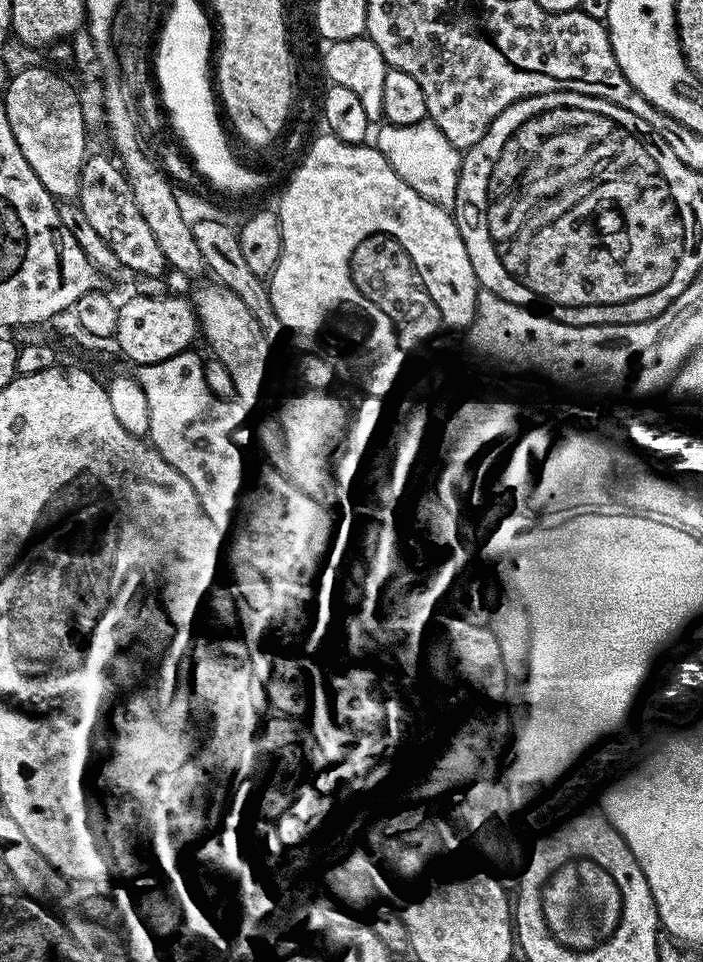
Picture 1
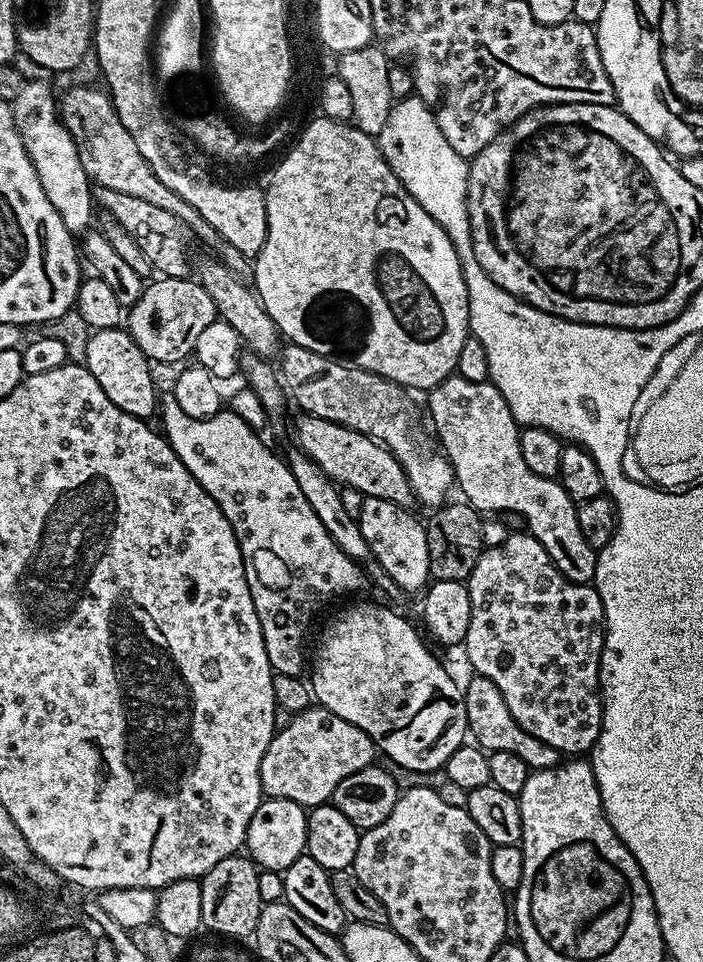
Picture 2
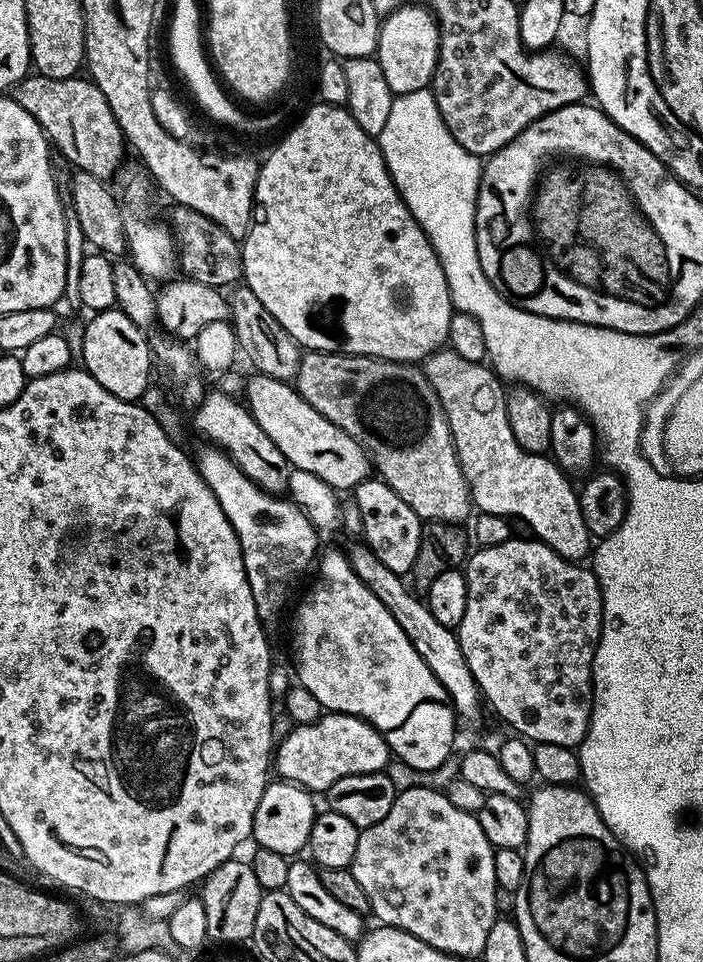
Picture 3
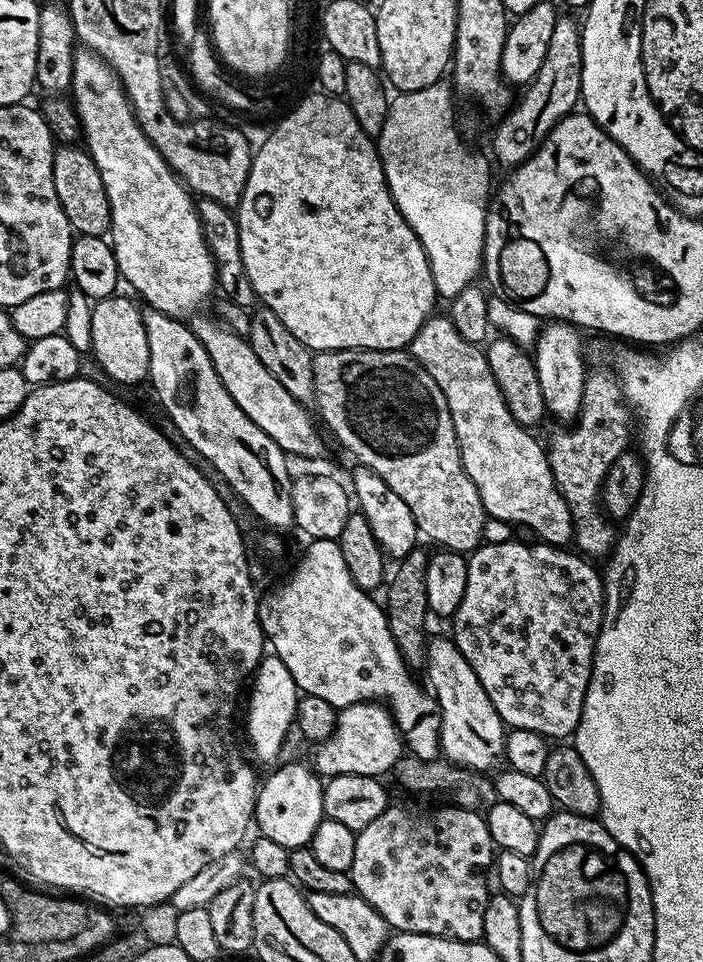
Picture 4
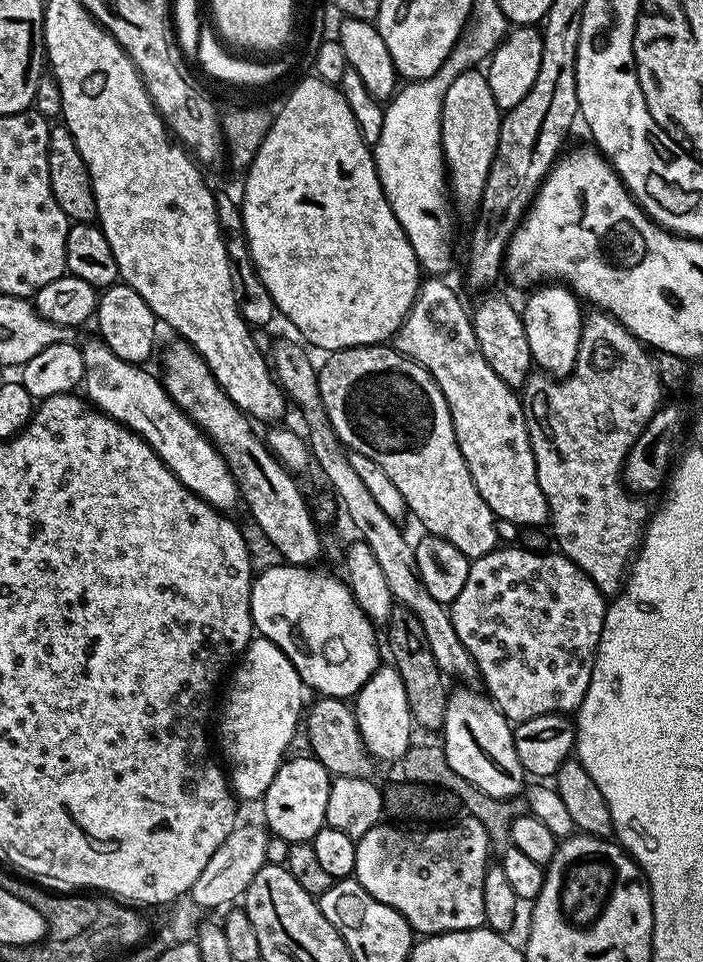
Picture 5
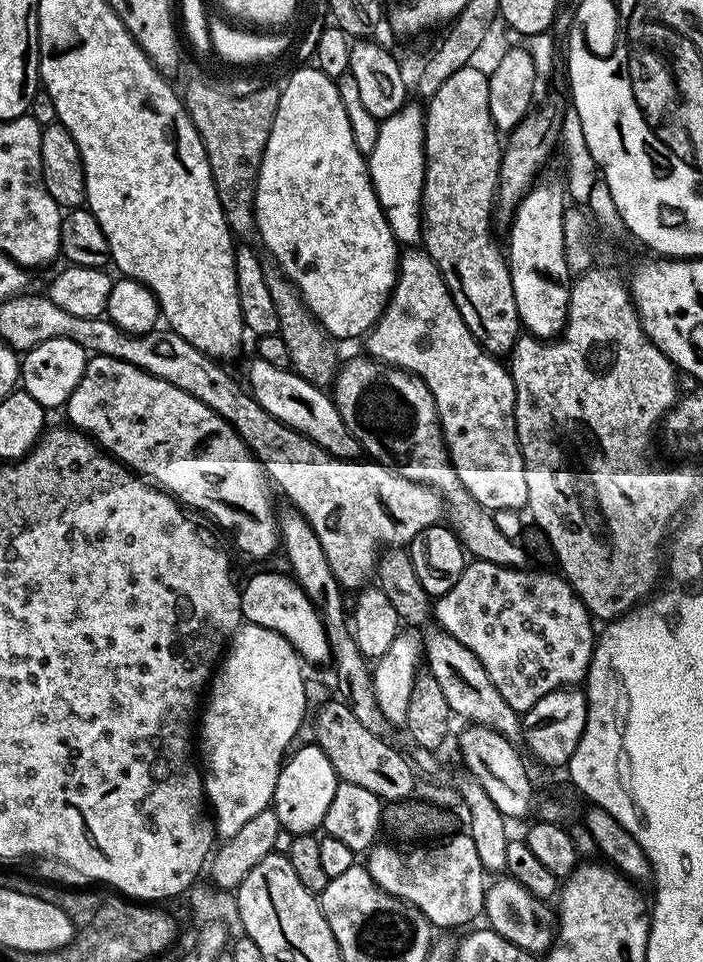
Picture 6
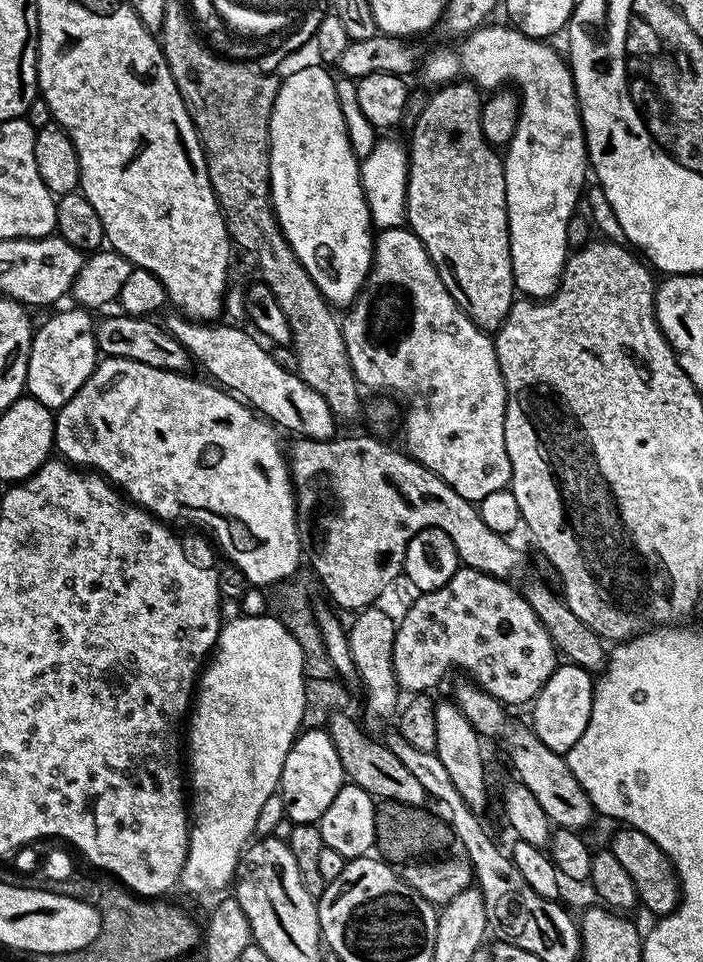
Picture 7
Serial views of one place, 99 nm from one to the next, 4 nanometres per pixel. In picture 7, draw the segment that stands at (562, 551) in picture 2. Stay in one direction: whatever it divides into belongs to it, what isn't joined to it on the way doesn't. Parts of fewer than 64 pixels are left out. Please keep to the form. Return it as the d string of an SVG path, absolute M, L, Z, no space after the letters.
M411 228L383 229L375 237L374 251L372 253L372 269L368 272L368 278L364 281L364 287L359 296L352 301L348 312L342 316L342 327L344 330L344 341L346 342L346 354L350 358L350 366L354 370L357 380L365 389L376 388L377 393L391 394L393 397L402 399L408 403L408 413L404 416L404 440L408 443L407 451L413 460L429 468L434 474L438 474L450 487L462 498L478 502L486 498L486 494L494 494L498 490L509 487L512 483L512 471L510 470L510 458L506 454L506 430L504 429L504 415L506 414L506 386L498 366L496 357L496 346L493 337L487 332L483 332L479 326L467 316L454 302L450 290L442 282L430 254L426 254L426 246Z

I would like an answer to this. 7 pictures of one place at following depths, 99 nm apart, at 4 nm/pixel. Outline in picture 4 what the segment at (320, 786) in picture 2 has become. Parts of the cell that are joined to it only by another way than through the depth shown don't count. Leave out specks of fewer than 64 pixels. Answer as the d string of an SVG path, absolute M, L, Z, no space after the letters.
M365 702L363 704L352 704L349 708L339 709L336 717L336 730L332 737L322 744L315 745L316 764L314 768L321 777L331 778L342 774L358 774L359 776L383 777L383 772L391 773L395 763L402 755L402 737L396 726L392 713L383 703Z

